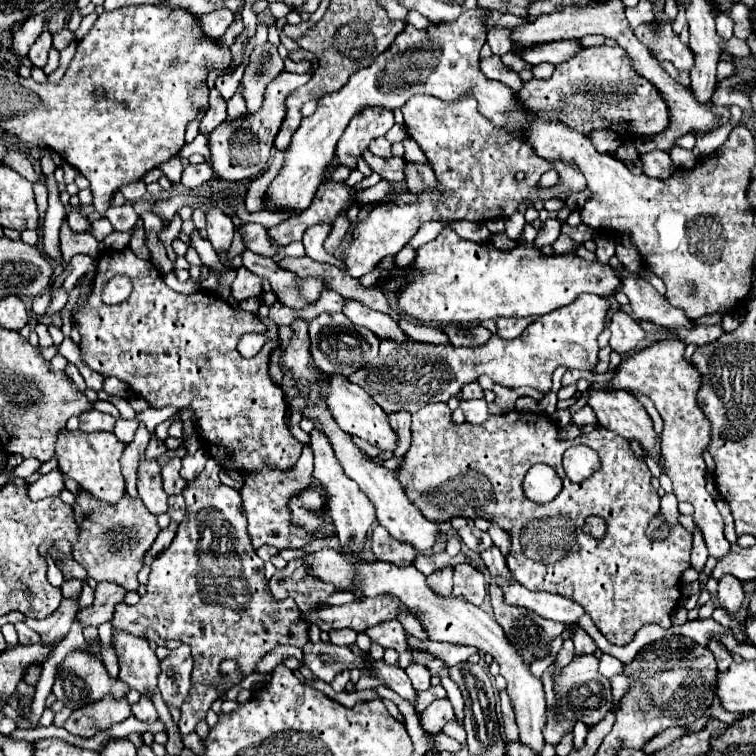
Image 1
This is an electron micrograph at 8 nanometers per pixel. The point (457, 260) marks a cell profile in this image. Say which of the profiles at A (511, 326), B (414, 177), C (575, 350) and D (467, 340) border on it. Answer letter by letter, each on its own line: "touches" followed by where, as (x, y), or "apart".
A: touches (516, 317)
B: apart
C: touches (572, 301)
D: touches (451, 322)

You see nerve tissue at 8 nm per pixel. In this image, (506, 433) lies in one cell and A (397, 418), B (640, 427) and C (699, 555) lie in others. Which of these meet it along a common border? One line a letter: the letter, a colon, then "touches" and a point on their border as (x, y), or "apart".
A: touches (411, 436)
B: touches (615, 432)
C: touches (691, 550)

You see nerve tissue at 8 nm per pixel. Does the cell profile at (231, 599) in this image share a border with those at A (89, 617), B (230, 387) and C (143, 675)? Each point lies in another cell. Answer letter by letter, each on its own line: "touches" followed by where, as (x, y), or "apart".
A: touches (114, 609)
B: touches (216, 461)
C: touches (128, 631)

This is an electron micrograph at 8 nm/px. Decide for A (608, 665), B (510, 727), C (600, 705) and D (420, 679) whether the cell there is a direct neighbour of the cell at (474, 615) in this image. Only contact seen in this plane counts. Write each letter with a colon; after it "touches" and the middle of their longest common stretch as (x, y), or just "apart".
A: apart
B: touches (514, 713)
C: touches (544, 725)
D: apart

